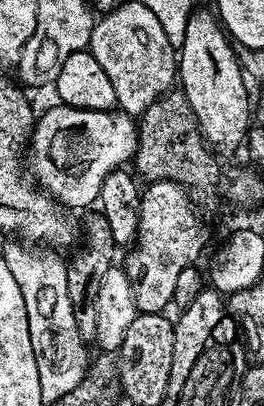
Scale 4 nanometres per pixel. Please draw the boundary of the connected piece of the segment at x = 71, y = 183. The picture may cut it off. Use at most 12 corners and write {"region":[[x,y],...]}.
{"region":[[55,106],[29,174],[63,208],[95,206],[134,158],[137,122]]}

